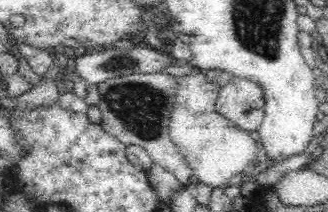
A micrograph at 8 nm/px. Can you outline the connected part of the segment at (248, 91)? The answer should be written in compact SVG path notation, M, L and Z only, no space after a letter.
M231 77L220 89L215 110L239 129L255 131L265 117L266 95L257 82Z

